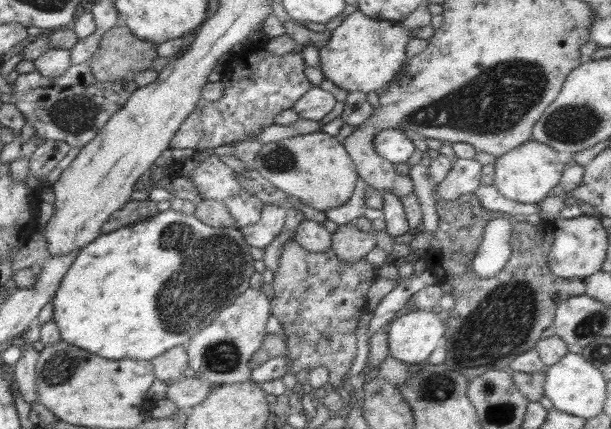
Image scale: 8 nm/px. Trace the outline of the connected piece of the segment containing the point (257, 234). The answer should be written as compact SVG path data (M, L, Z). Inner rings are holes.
M265 204L260 223L242 229L249 245L266 250L287 229L287 213L289 210L279 205Z

